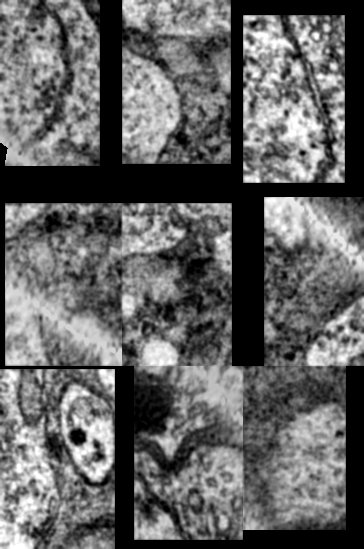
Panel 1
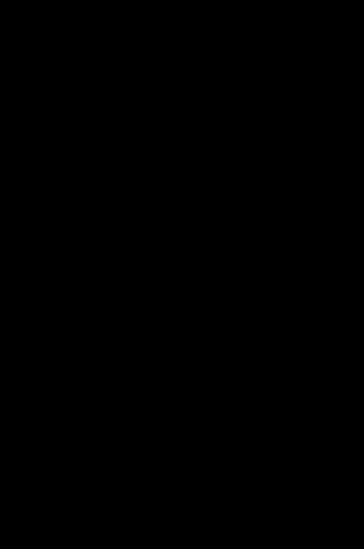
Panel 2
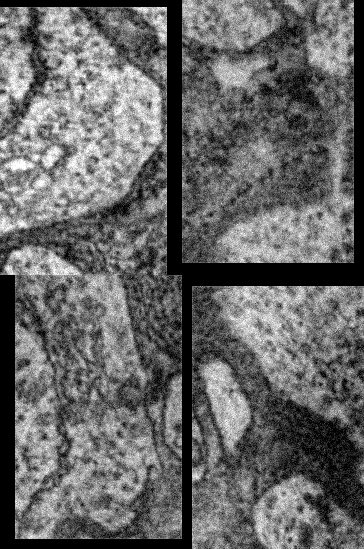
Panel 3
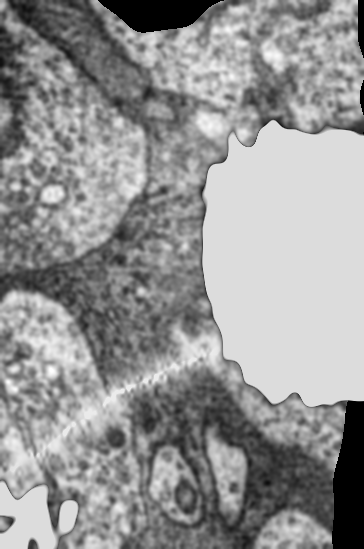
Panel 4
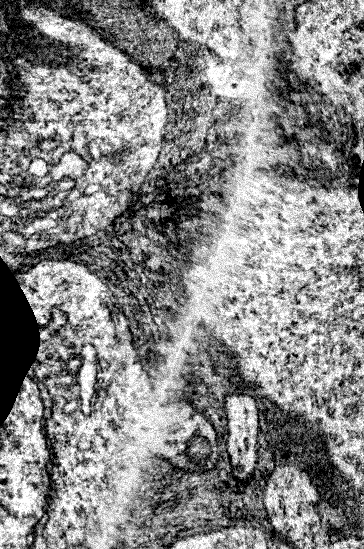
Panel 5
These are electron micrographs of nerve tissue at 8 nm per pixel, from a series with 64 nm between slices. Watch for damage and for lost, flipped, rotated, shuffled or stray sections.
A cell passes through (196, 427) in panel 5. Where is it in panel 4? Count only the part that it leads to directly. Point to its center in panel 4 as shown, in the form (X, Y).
(170, 468)

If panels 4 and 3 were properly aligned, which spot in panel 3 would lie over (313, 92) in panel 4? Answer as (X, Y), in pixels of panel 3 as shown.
(326, 34)

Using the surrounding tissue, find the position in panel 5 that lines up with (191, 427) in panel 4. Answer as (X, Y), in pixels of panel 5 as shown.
(208, 373)

